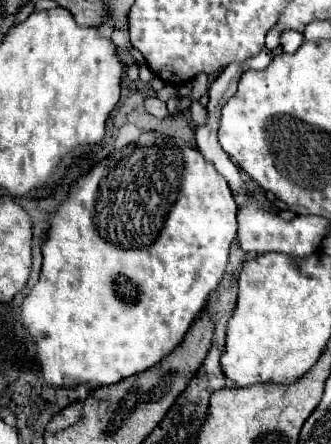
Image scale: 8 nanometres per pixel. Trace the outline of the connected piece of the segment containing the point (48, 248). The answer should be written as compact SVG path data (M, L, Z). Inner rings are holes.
M144 132L138 144L114 152L106 160L106 164L96 166L88 174L84 174L70 190L68 200L52 214L48 222L48 240L42 246L44 264L40 280L32 288L32 292L24 298L24 302L18 306L18 322L26 326L28 334L36 344L36 356L46 384L54 388L76 388L84 384L90 390L96 390L102 386L116 384L124 378L130 378L142 370L148 370L150 366L160 362L166 354L170 354L170 350L174 350L182 342L190 324L200 316L210 294L218 288L226 272L230 244L236 238L236 210L238 206L234 202L234 196L226 180L202 158L202 154L196 148L190 146L180 148L174 144L174 140L162 138L154 132Z

